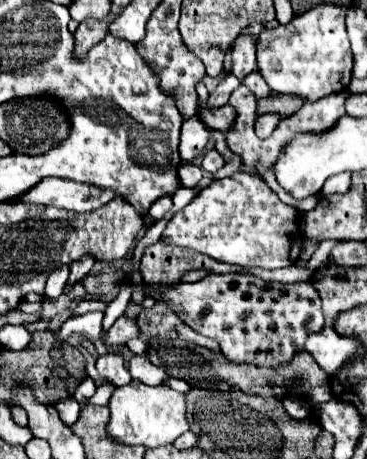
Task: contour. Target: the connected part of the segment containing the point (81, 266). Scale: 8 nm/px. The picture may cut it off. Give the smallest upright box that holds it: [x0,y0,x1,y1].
[69,254,97,284]

